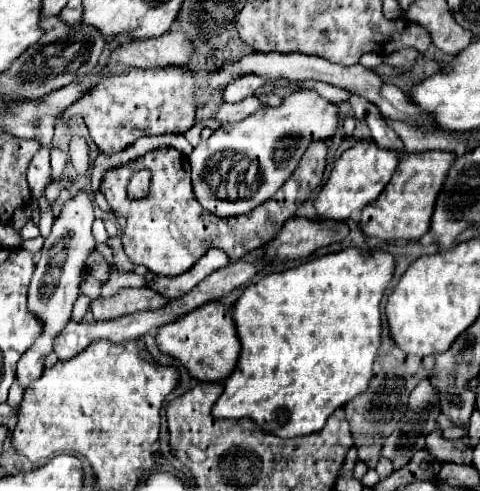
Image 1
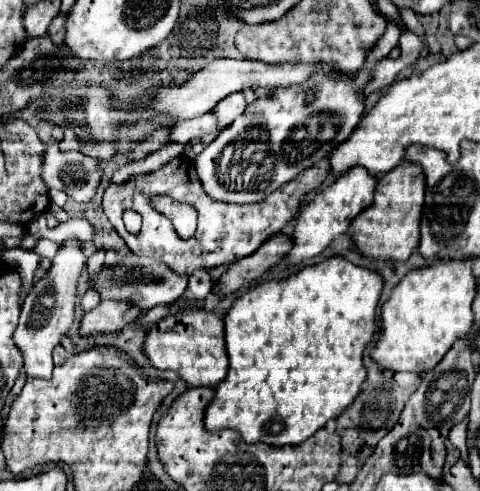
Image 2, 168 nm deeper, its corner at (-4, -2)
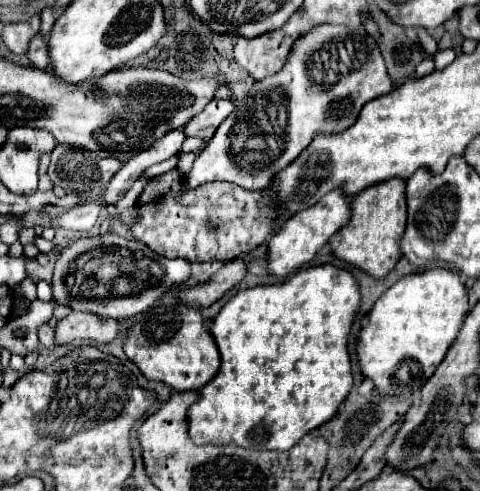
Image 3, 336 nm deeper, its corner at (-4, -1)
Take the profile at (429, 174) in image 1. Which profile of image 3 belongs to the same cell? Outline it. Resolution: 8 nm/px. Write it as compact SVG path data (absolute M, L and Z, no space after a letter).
M390 178L380 184L368 186L356 198L352 200L352 218L350 222L340 230L340 234L334 234L330 240L330 246L334 254L350 262L374 278L384 278L388 272L394 270L396 262L400 260L400 238L404 234L406 226L406 198L404 198L406 180Z

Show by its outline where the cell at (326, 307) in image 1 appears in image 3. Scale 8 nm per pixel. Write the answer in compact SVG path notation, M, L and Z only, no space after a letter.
M332 264L304 268L296 276L292 276L290 280L286 280L282 284L254 286L254 288L246 288L246 290L236 292L224 304L224 308L218 312L218 316L214 318L212 328L210 328L210 334L214 336L216 346L220 350L222 366L220 366L220 372L200 390L198 402L194 402L192 408L188 410L190 438L194 440L194 444L232 444L234 442L234 444L238 444L242 448L250 448L250 450L290 450L294 444L300 442L300 438L304 434L320 428L324 422L334 418L338 412L338 406L346 400L346 396L354 384L352 362L350 362L350 354L348 354L348 336L350 336L350 330L354 324L354 318L360 310L360 304L362 304L362 294L360 294L360 286L358 286L356 276L352 272L348 272L346 268L332 266Z

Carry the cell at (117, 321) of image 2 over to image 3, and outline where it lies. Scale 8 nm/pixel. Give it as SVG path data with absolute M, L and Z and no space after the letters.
M70 312L64 320L58 322L56 326L56 344L70 344L72 340L96 340L96 342L112 342L118 332L120 332L120 320L110 320L110 318L100 318L96 314L88 314L88 312Z

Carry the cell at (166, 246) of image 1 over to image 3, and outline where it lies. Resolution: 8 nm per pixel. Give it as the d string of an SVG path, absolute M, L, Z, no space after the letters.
M178 168L154 176L136 202L136 218L128 230L156 254L190 262L228 262L258 248L276 228L278 200L274 190L248 192L228 182L186 188Z

